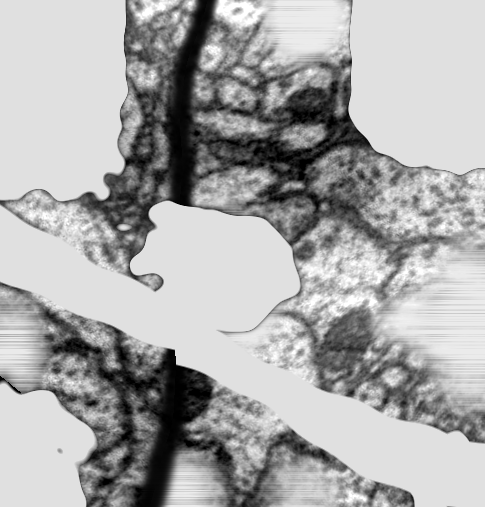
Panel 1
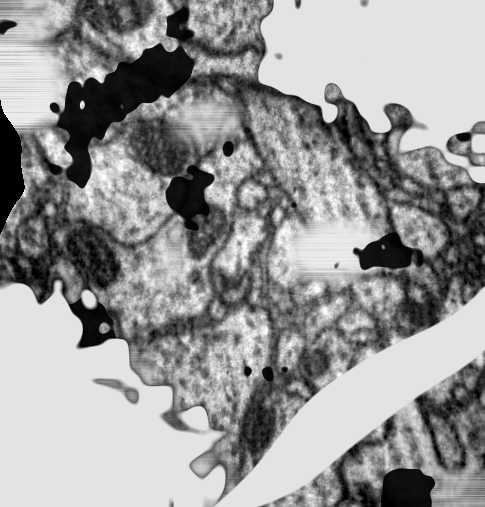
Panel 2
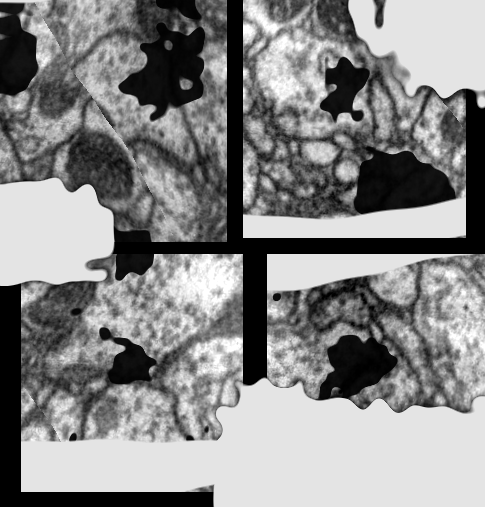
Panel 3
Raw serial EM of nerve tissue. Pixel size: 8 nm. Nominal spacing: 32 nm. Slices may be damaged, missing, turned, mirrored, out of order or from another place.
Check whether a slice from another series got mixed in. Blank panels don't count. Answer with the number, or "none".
none

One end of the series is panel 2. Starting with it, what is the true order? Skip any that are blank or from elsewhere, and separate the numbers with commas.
2, 1, 3

